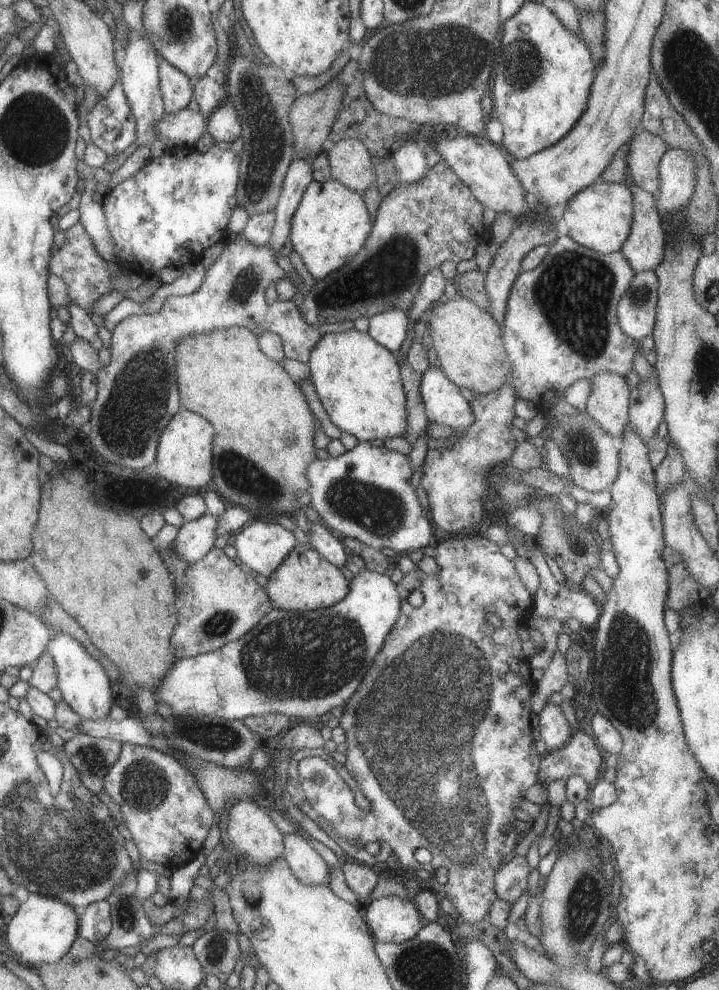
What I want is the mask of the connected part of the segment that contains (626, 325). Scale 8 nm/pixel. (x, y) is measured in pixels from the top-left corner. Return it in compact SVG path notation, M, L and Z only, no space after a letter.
M654 270L636 273L630 288L618 302L618 324L622 332L641 342L652 336L657 318L659 278Z

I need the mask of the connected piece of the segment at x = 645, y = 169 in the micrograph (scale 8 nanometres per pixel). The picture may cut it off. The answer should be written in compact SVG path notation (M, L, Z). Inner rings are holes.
M642 124L638 126L626 153L630 181L655 195L658 189L659 164L668 149L669 146L660 136L648 132Z

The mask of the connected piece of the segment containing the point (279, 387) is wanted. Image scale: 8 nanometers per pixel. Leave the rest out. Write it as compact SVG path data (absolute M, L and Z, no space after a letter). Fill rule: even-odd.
M246 327L216 328L212 332L194 334L194 336L186 336L184 340L180 340L176 344L176 376L182 408L186 408L188 412L202 415L214 427L212 480L216 484L217 494L226 505L248 508L252 512L254 519L261 519L266 522L274 523L274 518L283 514L293 517L294 511L301 508L300 498L302 498L302 494L308 493L308 488L310 488L310 484L306 480L306 466L317 458L316 446L314 446L314 431L318 428L318 422L306 396L302 392L300 383L295 381L279 362L262 352L258 345L258 337Z

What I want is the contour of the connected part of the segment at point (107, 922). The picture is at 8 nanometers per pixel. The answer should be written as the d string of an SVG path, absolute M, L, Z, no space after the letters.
M104 899L77 910L80 920L79 936L92 944L100 944L112 932L111 906Z

